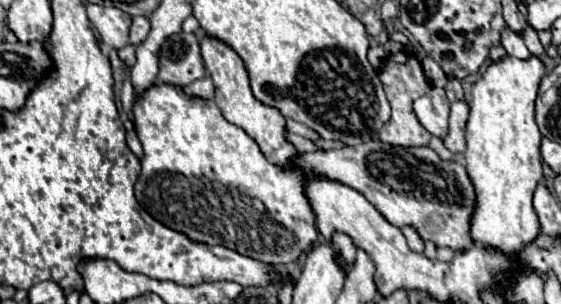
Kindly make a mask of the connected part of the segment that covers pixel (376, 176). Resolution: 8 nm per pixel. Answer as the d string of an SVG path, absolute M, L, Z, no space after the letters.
M156 84L152 86L152 90L148 90L148 94L144 94L144 98L136 98L134 102L134 126L136 126L136 134L142 142L142 148L144 148L144 158L142 158L142 170L140 170L140 176L136 180L136 200L140 202L140 206L158 222L162 222L164 226L176 230L176 232L182 232L186 234L192 242L200 242L200 244L220 244L220 246L226 246L230 250L236 250L238 254L242 256L250 256L254 260L262 260L266 264L288 264L288 262L296 262L300 258L302 252L306 252L318 238L318 232L316 232L316 216L314 216L314 210L308 202L308 196L306 196L306 182L310 178L328 178L328 180L336 180L340 184L346 184L358 192L362 192L376 208L378 212L394 226L398 228L404 228L404 226L414 226L416 232L422 236L422 240L430 240L434 242L438 248L450 248L454 252L464 252L468 248L474 246L474 240L470 238L470 220L472 220L472 212L476 208L476 192L474 192L474 186L468 178L468 172L462 164L458 162L450 162L450 160L442 160L432 148L428 146L420 146L420 148L400 148L400 146L392 146L392 144L384 144L384 142L364 142L364 144L358 144L358 146L344 146L344 148L338 148L338 150L316 150L316 152L298 152L294 156L294 160L288 162L288 166L278 166L278 164L272 164L264 154L262 150L258 148L258 144L238 126L230 124L220 108L216 106L214 100L202 100L202 98L192 98L188 94L184 94L184 90L180 86L168 86L168 84Z

